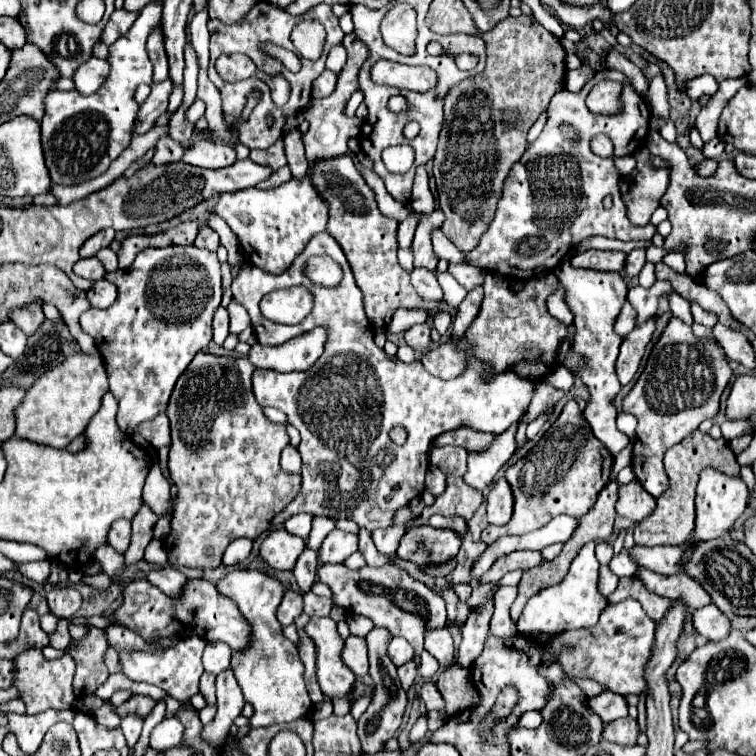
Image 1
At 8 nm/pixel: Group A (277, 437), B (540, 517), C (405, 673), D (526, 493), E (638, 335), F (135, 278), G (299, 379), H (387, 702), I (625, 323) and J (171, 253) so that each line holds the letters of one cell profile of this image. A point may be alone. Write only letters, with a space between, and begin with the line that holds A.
A
B D
C
E
F J
G
H
I

